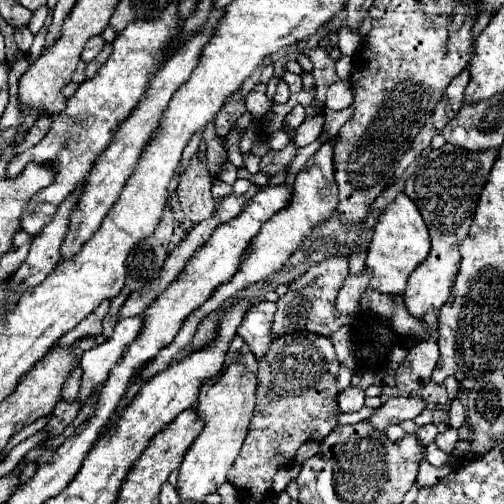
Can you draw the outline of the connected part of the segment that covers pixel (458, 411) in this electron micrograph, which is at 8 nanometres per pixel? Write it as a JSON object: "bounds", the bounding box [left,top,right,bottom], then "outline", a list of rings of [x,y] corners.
{"bounds":[448,400,466,430],"outline":[[[452,400],[450,410],[448,410],[448,426],[458,430],[460,426],[464,426],[464,422],[466,422],[466,410],[464,410],[464,406],[458,400]]]}

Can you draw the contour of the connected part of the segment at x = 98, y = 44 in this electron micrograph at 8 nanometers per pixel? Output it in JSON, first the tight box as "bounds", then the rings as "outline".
{"bounds":[82,36,106,62],"outline":[[[94,36],[94,40],[90,40],[90,42],[86,44],[86,48],[84,48],[84,52],[82,52],[82,60],[84,60],[84,62],[92,62],[92,60],[100,54],[100,50],[104,48],[104,44],[106,44],[106,40],[104,40],[102,36]]]}

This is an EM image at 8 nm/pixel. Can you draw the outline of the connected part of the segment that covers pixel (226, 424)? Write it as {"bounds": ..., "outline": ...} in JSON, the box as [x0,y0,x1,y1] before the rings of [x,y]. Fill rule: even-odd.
{"bounds":[178,336,256,502],"outline":[[[234,336],[234,340],[230,342],[230,350],[226,354],[224,370],[220,372],[220,376],[216,376],[214,384],[210,380],[200,390],[196,410],[198,416],[204,418],[206,426],[204,432],[188,448],[184,462],[180,466],[178,478],[180,498],[204,502],[208,494],[216,492],[218,486],[226,482],[226,474],[234,460],[238,458],[238,452],[242,448],[242,442],[252,420],[254,396],[256,396],[256,356],[240,336]]]}

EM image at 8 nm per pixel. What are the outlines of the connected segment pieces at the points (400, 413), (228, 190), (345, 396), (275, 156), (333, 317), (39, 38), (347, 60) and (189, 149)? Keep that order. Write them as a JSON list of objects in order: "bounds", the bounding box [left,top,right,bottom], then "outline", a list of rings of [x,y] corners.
[{"bounds":[370,396,426,430],"outline":[[[418,396],[410,398],[390,398],[384,402],[376,414],[370,418],[372,426],[378,430],[386,430],[390,424],[398,424],[404,420],[414,420],[422,410],[426,408],[426,402]]]},{"bounds":[212,180,232,204],"outline":[[[218,180],[218,182],[214,184],[214,188],[212,188],[212,196],[214,196],[214,202],[216,202],[216,204],[218,204],[222,198],[230,196],[230,194],[232,194],[232,186],[224,184],[222,180]]]},{"bounds":[338,386,364,412],"outline":[[[348,386],[338,396],[338,406],[342,412],[356,412],[364,406],[364,390]]]},{"bounds":[260,142,296,174],"outline":[[[290,142],[282,152],[276,152],[276,150],[268,150],[264,156],[262,156],[262,162],[260,162],[260,172],[264,174],[278,174],[284,166],[288,166],[292,162],[292,158],[296,156],[296,146]]]},{"bounds":[272,258,352,336],"outline":[[[328,258],[316,266],[312,266],[304,276],[300,276],[288,290],[286,296],[278,300],[278,310],[276,318],[272,324],[272,336],[282,336],[300,328],[306,328],[314,334],[322,336],[332,336],[340,326],[350,326],[352,318],[350,316],[338,316],[334,312],[334,300],[338,296],[338,290],[342,288],[344,280],[348,276],[348,258]]]},{"bounds":[27,27,47,66],"outline":[[[44,27],[34,36],[34,41],[27,54],[29,66],[31,66],[45,48],[47,29]]]},{"bounds":[335,56,352,81],"outline":[[[342,56],[336,61],[335,69],[338,77],[343,81],[350,80],[350,74],[352,74],[352,57]]]},{"bounds":[182,134,202,172],"outline":[[[194,134],[190,140],[188,140],[188,144],[186,144],[186,148],[184,148],[184,154],[182,154],[182,172],[184,172],[184,168],[188,168],[188,164],[190,164],[190,158],[198,152],[198,144],[202,142],[202,134]]]}]

